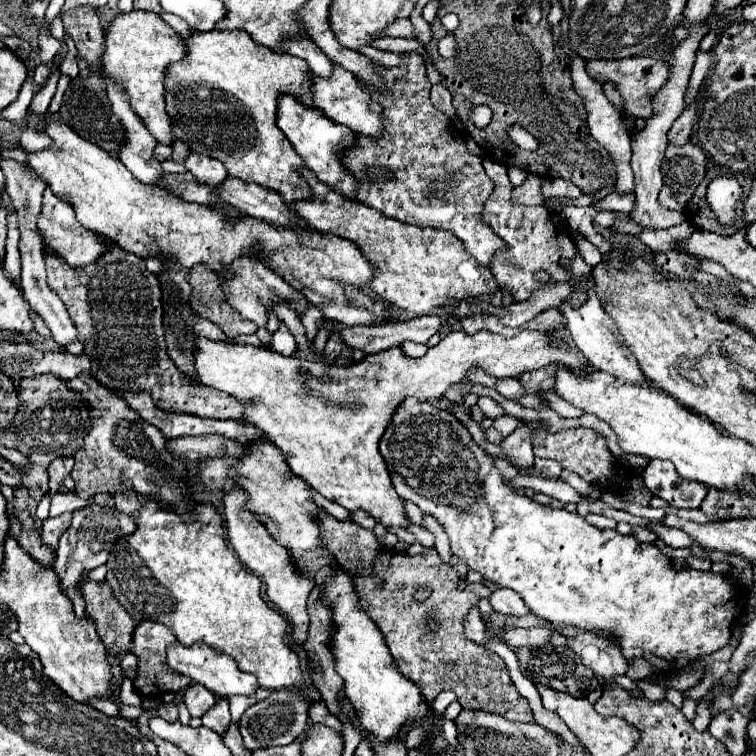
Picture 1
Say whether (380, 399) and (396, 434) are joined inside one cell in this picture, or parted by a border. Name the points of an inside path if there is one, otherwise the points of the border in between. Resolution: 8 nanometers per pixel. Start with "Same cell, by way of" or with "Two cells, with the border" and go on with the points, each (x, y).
Two cells, with the border (395, 489), (387, 464), (379, 451), (379, 443), (386, 433), (389, 423), (393, 420), (397, 409), (406, 400), (414, 399), (421, 403), (432, 402)

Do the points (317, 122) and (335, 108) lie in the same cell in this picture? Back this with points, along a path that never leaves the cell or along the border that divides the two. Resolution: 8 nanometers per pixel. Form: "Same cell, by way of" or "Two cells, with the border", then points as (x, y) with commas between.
Two cells, with the border (312, 106), (321, 109), (327, 117), (330, 117), (338, 124), (346, 125), (356, 134)

